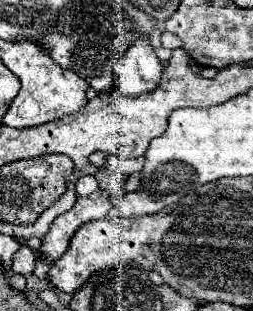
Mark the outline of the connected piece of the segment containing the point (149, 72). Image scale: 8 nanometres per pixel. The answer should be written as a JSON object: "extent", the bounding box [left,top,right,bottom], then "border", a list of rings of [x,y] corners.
{"extent":[115,39,165,97],"border":[[[139,39],[131,49],[127,49],[115,67],[115,83],[125,95],[139,97],[157,89],[163,69],[165,65],[157,57],[155,49],[147,41]]]}

